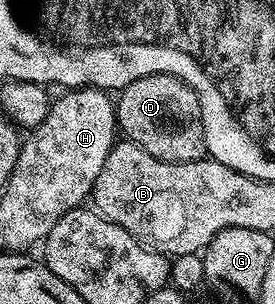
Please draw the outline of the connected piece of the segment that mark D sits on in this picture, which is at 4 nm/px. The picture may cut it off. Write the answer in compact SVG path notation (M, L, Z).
M151 72L149 76L132 82L126 88L121 89L116 96L117 127L127 141L138 144L152 158L179 164L180 162L192 162L201 160L207 155L206 139L204 138L204 122L198 94L193 88L188 87L182 80L174 76L167 76L164 72Z

